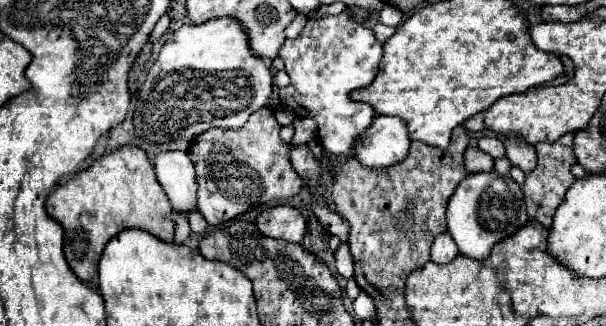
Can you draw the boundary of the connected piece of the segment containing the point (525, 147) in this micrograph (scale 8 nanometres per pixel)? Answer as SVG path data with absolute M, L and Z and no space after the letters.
M507 133L507 137L503 139L505 143L505 155L507 159L511 161L511 165L519 167L521 171L531 171L537 163L537 153L535 153L535 147L529 145L527 141L523 141L519 135L511 135Z

